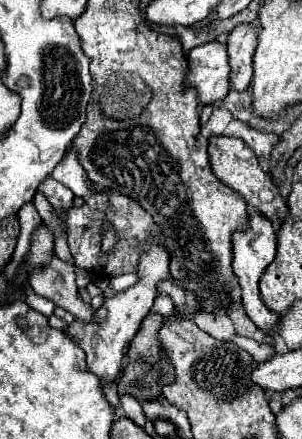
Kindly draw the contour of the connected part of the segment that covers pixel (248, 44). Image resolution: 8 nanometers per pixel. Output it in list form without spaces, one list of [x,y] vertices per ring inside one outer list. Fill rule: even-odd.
[[[257,22],[239,24],[227,38],[229,62],[231,62],[231,88],[245,90],[253,78],[253,54],[257,50]]]

